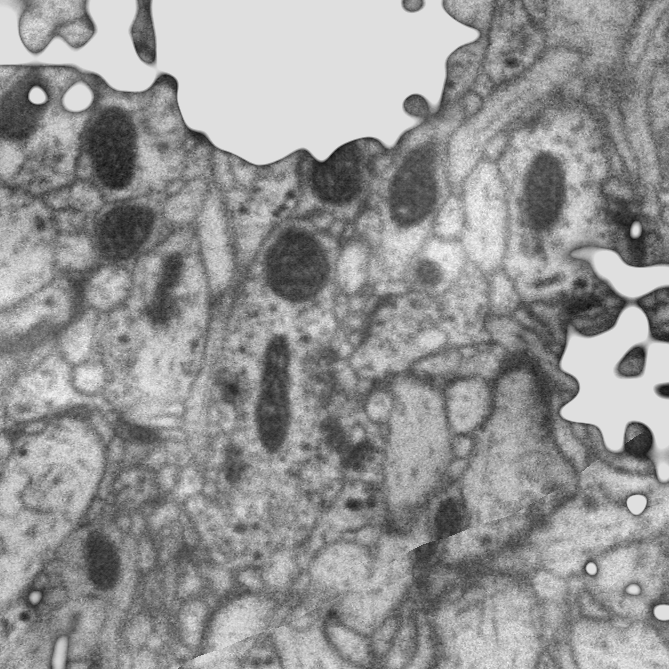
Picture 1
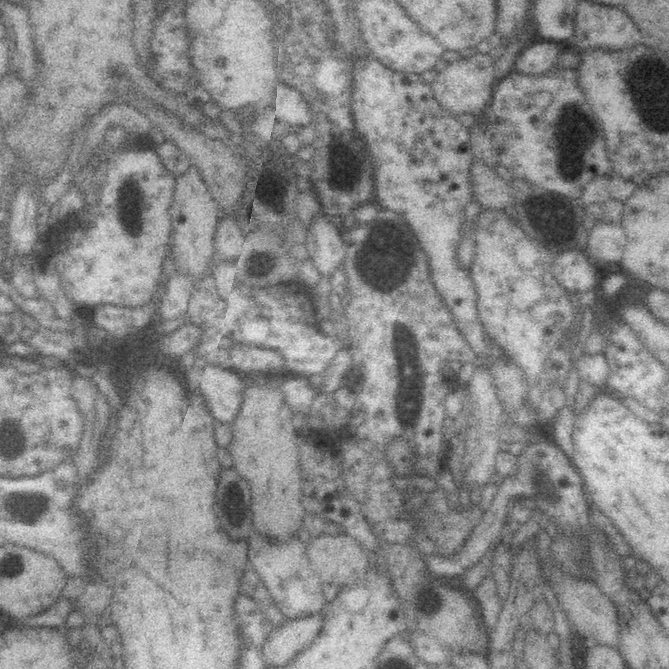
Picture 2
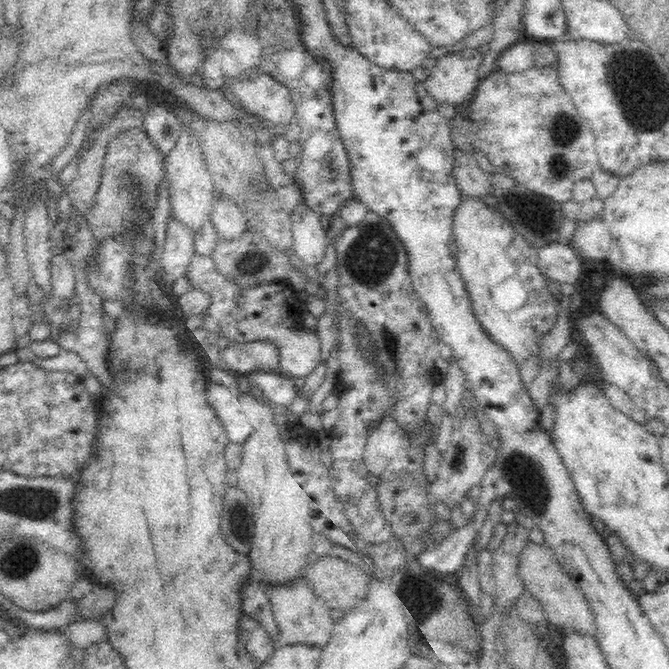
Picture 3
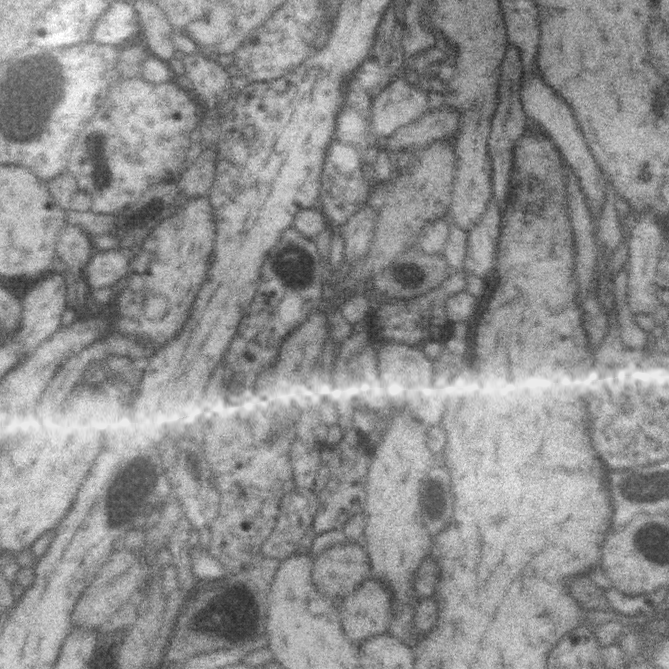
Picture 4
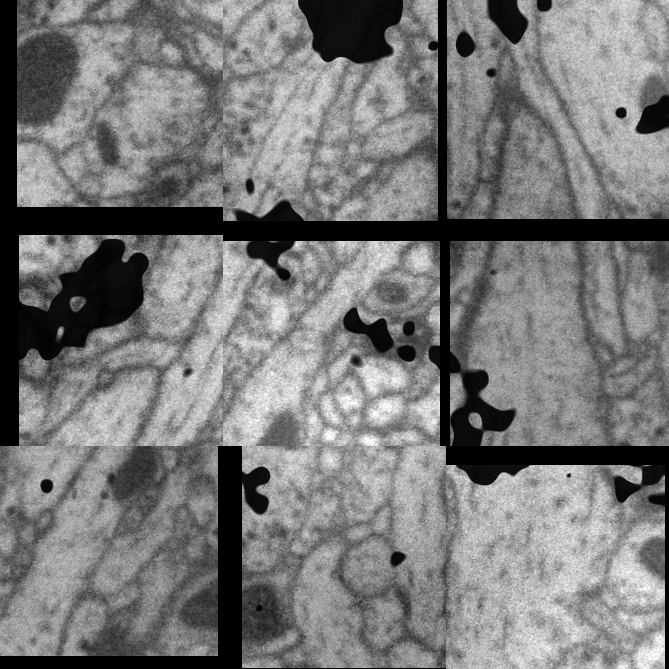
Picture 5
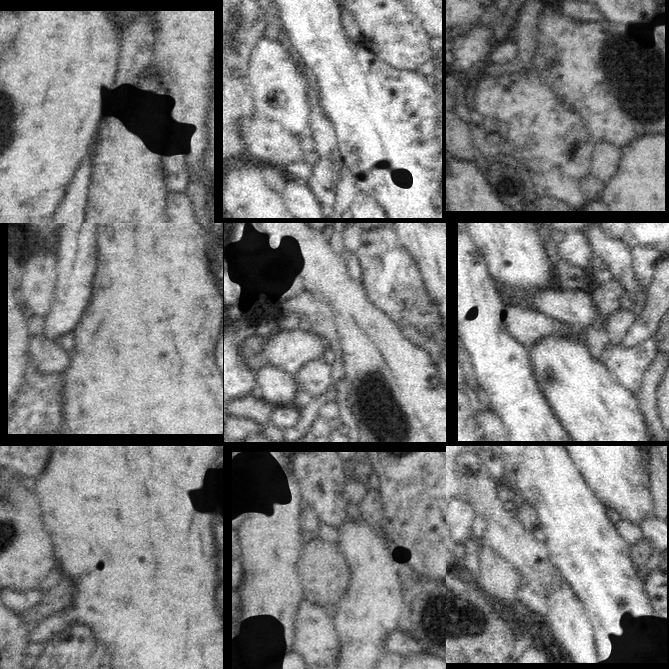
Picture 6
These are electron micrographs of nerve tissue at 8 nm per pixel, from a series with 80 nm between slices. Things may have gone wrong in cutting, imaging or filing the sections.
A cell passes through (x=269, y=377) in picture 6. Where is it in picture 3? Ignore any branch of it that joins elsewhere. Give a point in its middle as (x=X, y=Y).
(x=280, y=390)

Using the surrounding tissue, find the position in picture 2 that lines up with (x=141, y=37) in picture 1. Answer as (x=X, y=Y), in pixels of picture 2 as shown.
(x=541, y=30)

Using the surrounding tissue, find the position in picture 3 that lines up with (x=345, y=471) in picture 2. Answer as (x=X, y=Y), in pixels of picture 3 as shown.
(x=332, y=472)

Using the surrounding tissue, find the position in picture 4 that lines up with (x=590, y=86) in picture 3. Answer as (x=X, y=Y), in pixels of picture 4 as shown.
(x=74, y=98)

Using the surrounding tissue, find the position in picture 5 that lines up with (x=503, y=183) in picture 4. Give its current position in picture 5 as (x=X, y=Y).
(x=498, y=178)

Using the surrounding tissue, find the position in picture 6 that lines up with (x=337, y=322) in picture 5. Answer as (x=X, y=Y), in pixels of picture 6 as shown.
(x=325, y=299)

